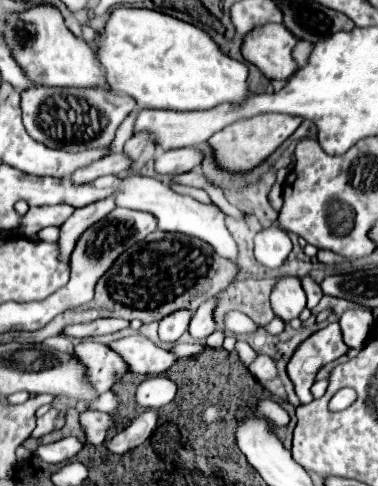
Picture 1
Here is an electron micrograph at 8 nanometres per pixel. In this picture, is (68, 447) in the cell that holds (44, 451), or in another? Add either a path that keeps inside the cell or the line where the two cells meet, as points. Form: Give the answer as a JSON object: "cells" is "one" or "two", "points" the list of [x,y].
{"cells":"one","points":[[56,453]]}

